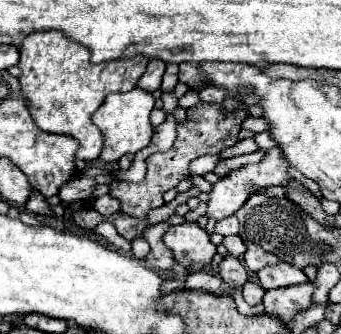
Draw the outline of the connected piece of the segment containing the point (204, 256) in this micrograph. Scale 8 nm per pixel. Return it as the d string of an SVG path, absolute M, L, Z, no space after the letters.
M183 222L165 232L165 244L175 252L175 260L183 266L209 264L215 256L215 244L197 222Z

